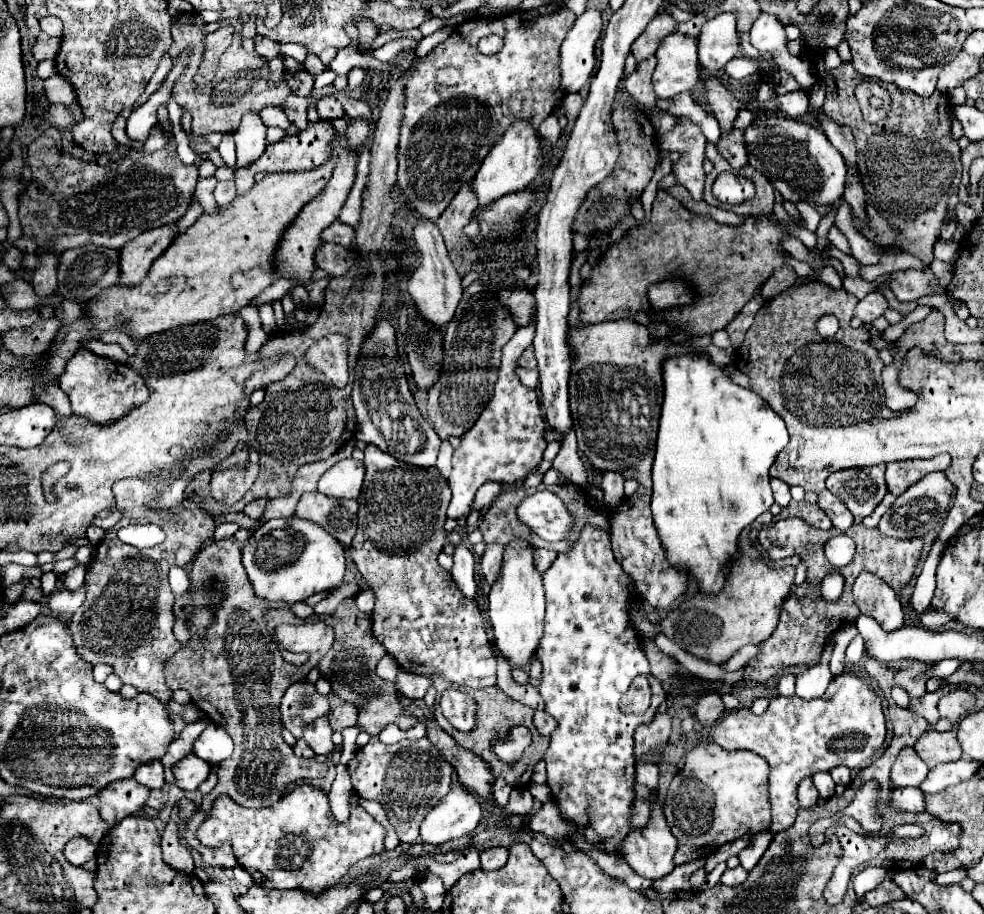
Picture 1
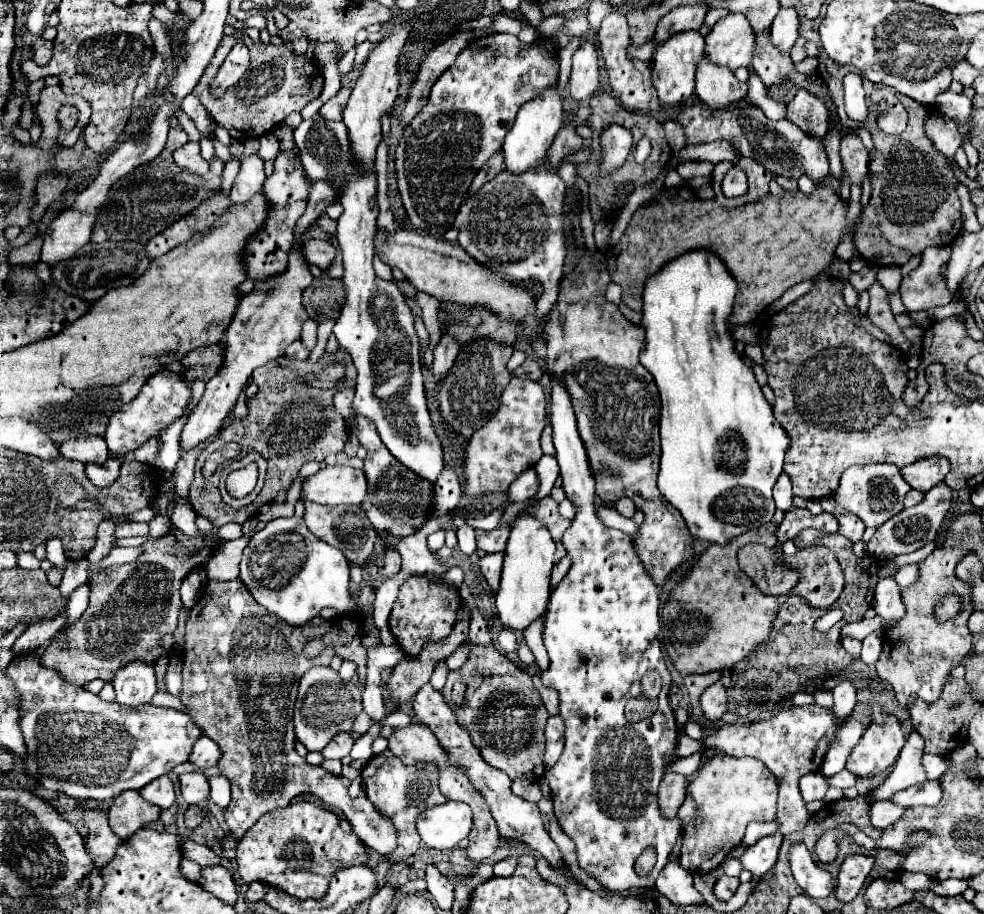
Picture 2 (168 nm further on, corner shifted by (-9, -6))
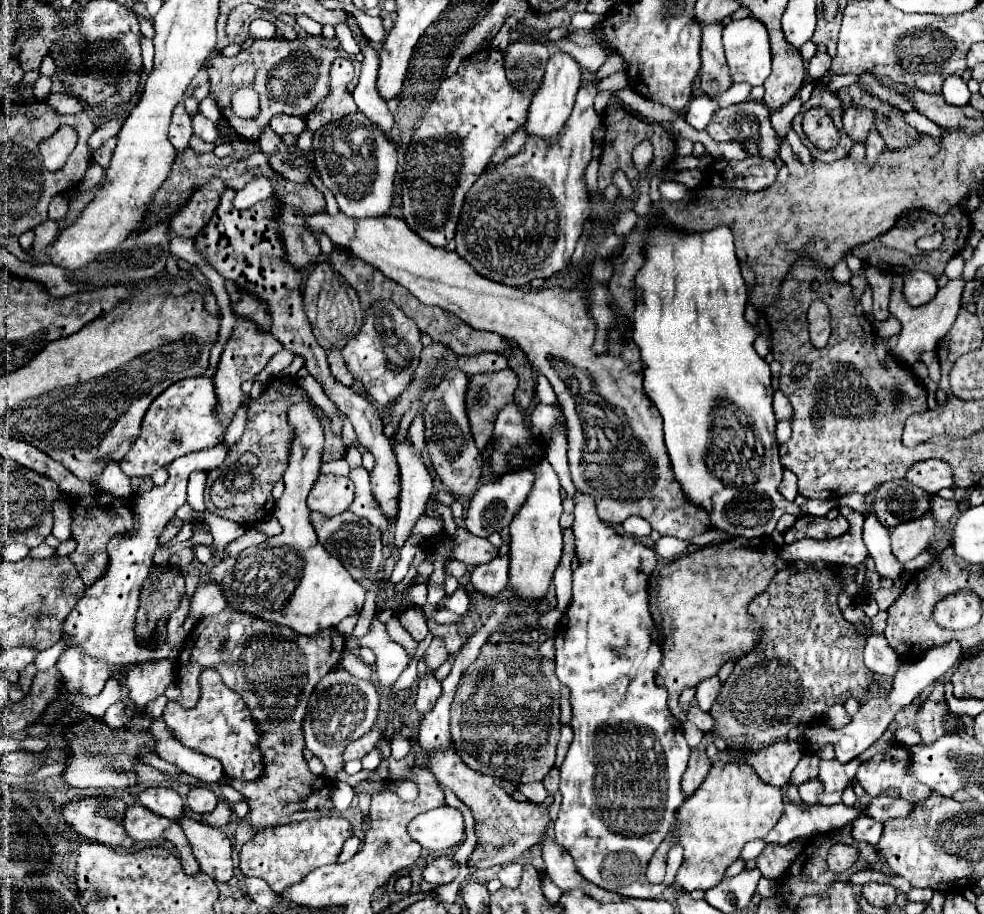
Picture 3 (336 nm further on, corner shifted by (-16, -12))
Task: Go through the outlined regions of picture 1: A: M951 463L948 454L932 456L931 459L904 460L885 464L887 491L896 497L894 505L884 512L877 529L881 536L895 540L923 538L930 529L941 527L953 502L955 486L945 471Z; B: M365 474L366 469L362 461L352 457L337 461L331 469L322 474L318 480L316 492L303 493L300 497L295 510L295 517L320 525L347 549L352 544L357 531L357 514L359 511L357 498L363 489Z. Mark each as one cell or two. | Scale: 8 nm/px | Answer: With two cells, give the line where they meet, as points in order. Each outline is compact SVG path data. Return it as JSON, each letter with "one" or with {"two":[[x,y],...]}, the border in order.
{"A":{"two":[[944,472],[932,471],[922,476],[896,497]]},"B":{"two":[[317,491],[337,498],[356,499]]}}

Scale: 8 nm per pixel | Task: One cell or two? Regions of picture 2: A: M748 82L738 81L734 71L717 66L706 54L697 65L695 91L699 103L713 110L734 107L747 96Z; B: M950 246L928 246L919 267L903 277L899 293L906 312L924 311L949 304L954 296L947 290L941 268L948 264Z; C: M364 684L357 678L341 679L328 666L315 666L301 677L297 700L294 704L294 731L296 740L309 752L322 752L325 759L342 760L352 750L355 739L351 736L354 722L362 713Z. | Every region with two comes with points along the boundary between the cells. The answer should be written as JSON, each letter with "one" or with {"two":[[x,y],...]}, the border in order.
{"A":"one","B":"one","C":{"two":[[350,732],[342,731],[335,734],[322,749],[322,752]]}}

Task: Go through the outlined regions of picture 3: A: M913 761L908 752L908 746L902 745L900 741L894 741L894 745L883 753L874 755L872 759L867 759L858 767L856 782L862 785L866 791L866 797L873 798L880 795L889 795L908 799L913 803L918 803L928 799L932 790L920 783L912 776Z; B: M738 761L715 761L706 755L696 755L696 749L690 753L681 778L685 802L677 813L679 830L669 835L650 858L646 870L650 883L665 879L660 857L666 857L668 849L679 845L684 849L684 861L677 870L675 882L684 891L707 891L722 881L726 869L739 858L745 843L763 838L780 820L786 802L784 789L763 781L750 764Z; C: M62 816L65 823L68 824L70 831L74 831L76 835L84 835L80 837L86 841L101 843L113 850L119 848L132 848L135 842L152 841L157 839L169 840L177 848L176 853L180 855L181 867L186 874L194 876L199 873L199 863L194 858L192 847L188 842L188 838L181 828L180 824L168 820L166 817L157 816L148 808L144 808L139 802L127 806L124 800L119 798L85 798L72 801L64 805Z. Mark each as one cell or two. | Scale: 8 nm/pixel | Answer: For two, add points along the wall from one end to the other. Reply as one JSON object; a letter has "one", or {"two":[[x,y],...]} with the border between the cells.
{"A":"one","B":{"two":[[712,760],[705,778],[691,796],[685,800]]},"C":{"two":[[127,806],[123,813],[122,826],[134,842]]}}

